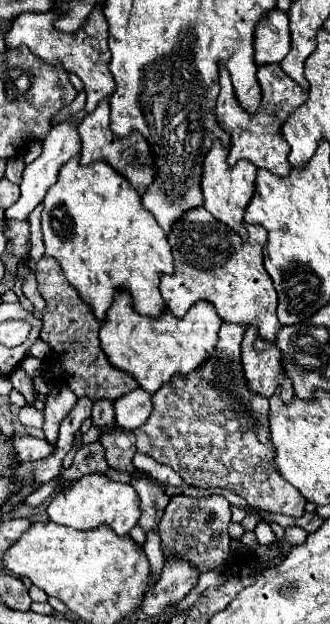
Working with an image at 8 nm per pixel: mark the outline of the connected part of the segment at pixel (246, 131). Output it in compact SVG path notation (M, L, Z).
M224 63L218 65L220 71L220 95L216 103L216 117L222 123L222 129L230 135L230 155L228 163L236 165L240 159L252 161L256 167L270 169L278 175L288 175L290 163L288 163L288 143L282 137L282 123L288 119L288 115L300 107L306 101L306 91L300 89L300 85L290 79L280 65L258 65L258 81L262 87L262 103L258 107L258 113L248 113L240 107L234 87L228 79L228 71L224 69Z

